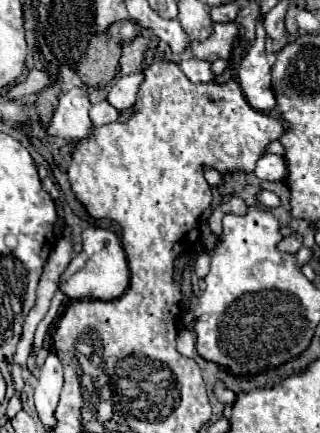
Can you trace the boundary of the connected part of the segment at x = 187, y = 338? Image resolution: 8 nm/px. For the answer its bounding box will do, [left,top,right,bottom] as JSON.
[178,329,194,357]

